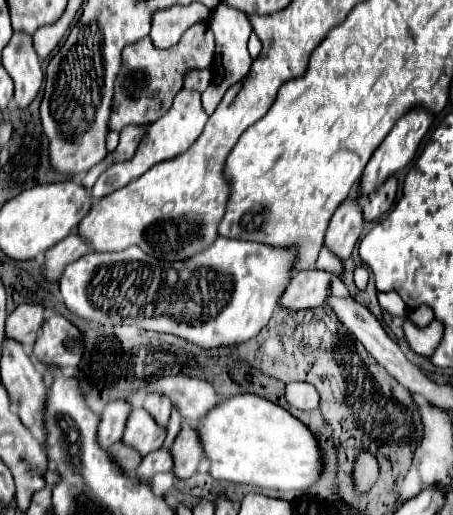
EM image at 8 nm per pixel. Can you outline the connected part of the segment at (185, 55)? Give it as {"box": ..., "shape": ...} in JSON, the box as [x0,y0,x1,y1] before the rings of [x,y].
{"box":[110,35,214,131],"shape":[[[182,35],[182,39],[172,49],[156,49],[150,37],[144,37],[132,45],[126,45],[122,51],[122,71],[116,77],[116,101],[112,105],[110,129],[120,131],[126,125],[142,125],[160,119],[172,105],[172,99],[182,89],[182,75],[186,69],[204,69],[212,65],[214,57],[214,35],[204,35],[204,41],[196,35]]]}

